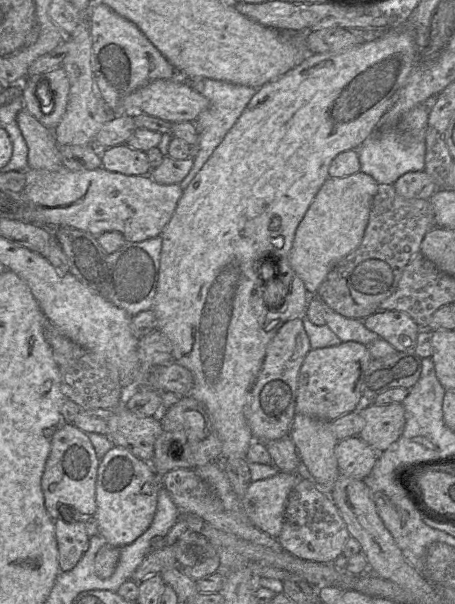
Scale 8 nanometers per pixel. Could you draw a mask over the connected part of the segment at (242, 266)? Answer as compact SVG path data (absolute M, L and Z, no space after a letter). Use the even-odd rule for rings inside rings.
M389 28L381 37L368 43L356 45L346 51L313 54L284 75L258 88L258 91L251 98L236 123L228 131L189 186L183 191L173 216L161 233L162 249L157 291L151 310L157 318L158 330L165 334L172 344L172 354L175 363L187 368L192 373L193 387L188 396L204 405L211 425L221 440L222 450L219 460L246 457L250 445L255 440L245 417L245 407L248 403L249 392L262 368L267 346L286 322L302 318L306 313L310 294L306 290L303 281L285 263L285 256L293 246L297 227L303 220L318 191L329 177L328 171L331 162L341 152L359 148L378 128L382 117L398 100L401 89L405 86L405 81L409 77L415 63L416 46L408 31L405 28ZM261 259L269 260L268 266L271 266L273 276L277 278L275 285L273 284L272 275L265 275L266 280L270 279L271 283L266 294L264 294L264 280L254 270L254 263ZM280 292L281 297L284 298L283 300L281 298L282 304L278 308L271 308L269 303L266 303L265 296L268 302L268 294L270 295L270 302L278 302Z

